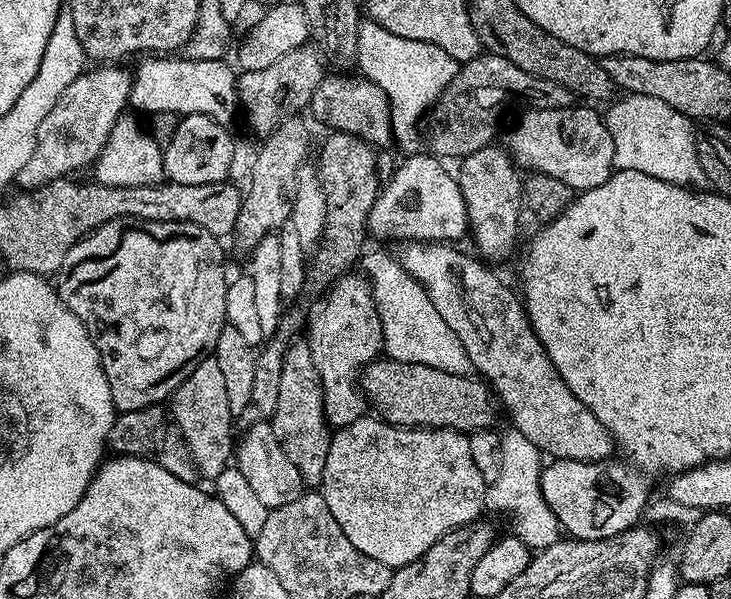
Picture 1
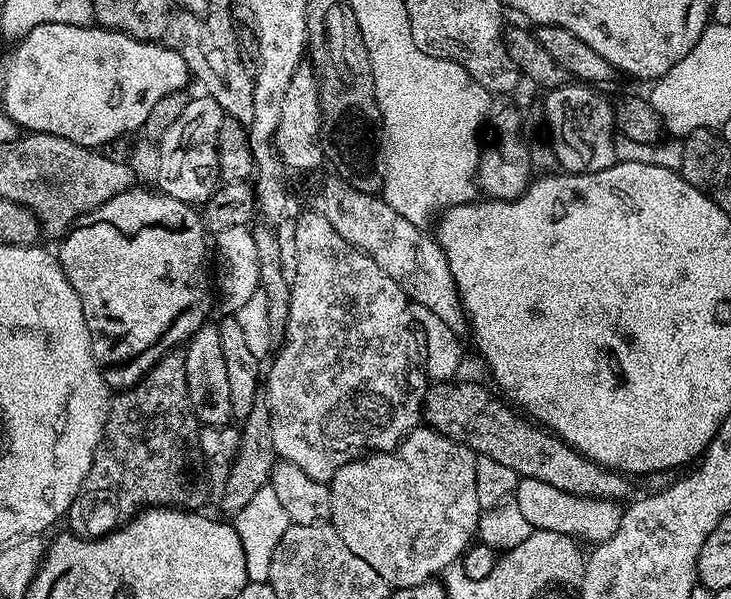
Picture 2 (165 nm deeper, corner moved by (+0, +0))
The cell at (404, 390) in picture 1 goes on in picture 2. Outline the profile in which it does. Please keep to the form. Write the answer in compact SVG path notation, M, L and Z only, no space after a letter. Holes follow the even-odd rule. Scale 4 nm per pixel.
M438 382L425 396L425 423L444 436L467 445L477 455L484 455L509 466L523 479L546 482L576 496L592 496L600 500L626 504L636 493L629 477L587 460L560 437L544 431L525 417L520 418L513 407L474 382Z

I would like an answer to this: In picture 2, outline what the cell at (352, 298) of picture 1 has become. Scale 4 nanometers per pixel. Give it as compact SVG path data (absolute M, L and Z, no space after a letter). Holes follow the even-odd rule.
M308 210L301 216L297 215L295 222L294 247L298 257L298 266L294 278L290 281L292 285L290 314L282 337L284 345L281 348L279 345L275 349L267 365L266 379L262 384L262 396L268 405L272 441L277 457L298 466L298 470L303 470L310 478L328 482L338 469L346 466L351 460L358 460L369 452L393 451L404 443L405 438L415 428L421 427L425 396L428 393L430 381L422 367L422 344L418 339L417 329L414 327L414 312L410 307L407 294L400 289L398 282L394 282L394 278L390 278L390 274L386 274L386 270L382 270L382 266L374 262L374 258L350 246L350 242L346 242L346 238L342 238L342 234L338 234L338 230L334 230L334 226L330 226L330 222L326 222L326 218L318 215L314 210Z

